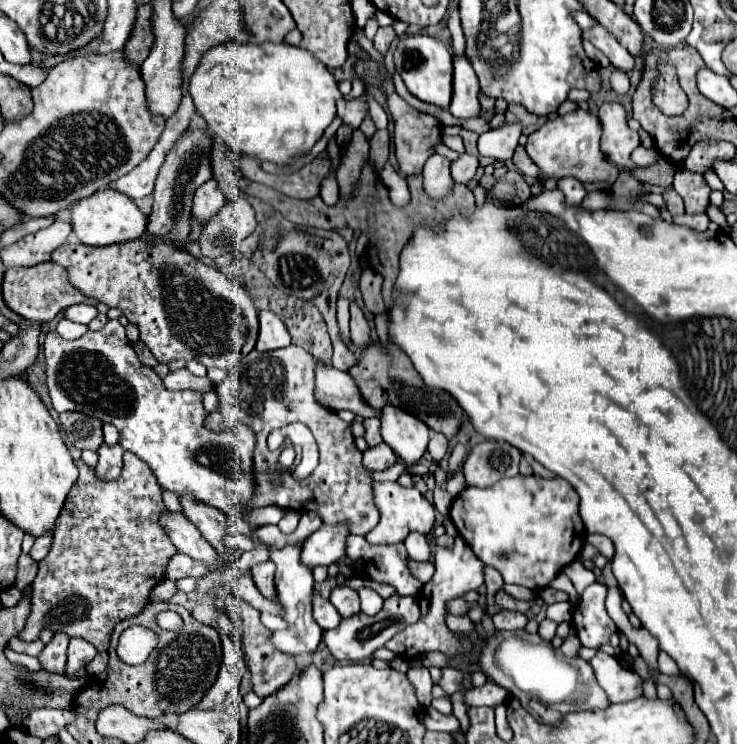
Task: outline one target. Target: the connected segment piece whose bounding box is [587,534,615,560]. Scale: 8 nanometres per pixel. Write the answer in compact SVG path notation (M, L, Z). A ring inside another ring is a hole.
M587 534L587 542L593 544L607 560L613 558L615 548L613 548L613 542L611 542L607 536L603 536L603 534Z

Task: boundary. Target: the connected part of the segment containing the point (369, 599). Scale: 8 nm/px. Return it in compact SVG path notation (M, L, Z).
M361 588L357 592L361 596L361 612L363 614L375 616L383 608L383 598L377 592L373 592L371 588Z

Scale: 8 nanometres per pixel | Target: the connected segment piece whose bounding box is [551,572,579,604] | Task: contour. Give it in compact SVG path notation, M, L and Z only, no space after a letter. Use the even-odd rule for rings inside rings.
M559 574L553 582L551 582L551 586L553 588L557 588L557 590L563 590L563 592L567 592L569 594L569 600L575 604L577 600L579 600L579 594L577 594L577 590L573 588L573 584L571 584L571 580L569 580L569 576L567 574Z

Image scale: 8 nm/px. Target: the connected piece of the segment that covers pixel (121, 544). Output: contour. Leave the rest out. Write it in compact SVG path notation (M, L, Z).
M125 452L123 472L115 480L104 481L81 459L75 460L79 470L77 488L71 488L63 512L57 520L57 530L53 534L53 546L45 560L39 562L39 572L33 580L33 600L31 614L27 618L21 638L31 642L39 638L39 630L49 628L53 632L65 632L71 638L85 638L99 652L107 652L111 632L117 622L137 616L149 602L151 590L163 580L167 562L177 554L177 548L169 542L165 528L159 524L161 514L167 512L157 478L141 458Z

